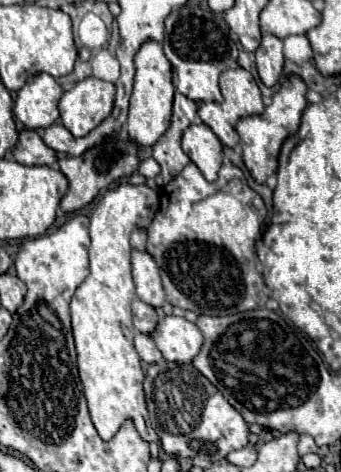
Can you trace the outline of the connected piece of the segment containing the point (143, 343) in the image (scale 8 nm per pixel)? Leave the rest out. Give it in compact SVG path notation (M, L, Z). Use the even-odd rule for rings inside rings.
M136 333L136 339L134 339L134 347L140 355L140 359L148 365L152 363L158 363L162 359L162 353L158 351L158 347L154 345L152 337L150 335L142 335L142 333Z

